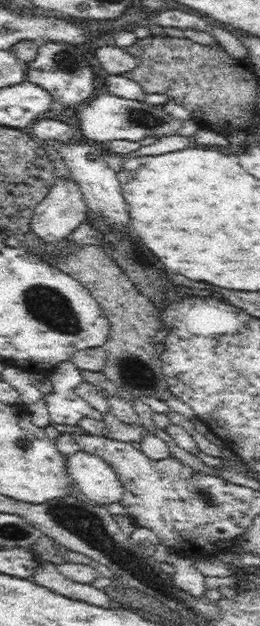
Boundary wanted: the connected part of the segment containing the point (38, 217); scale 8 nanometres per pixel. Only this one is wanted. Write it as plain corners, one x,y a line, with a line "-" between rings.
72,177
55,181
49,195
37,204
30,222
39,241
59,242
87,220
88,205

